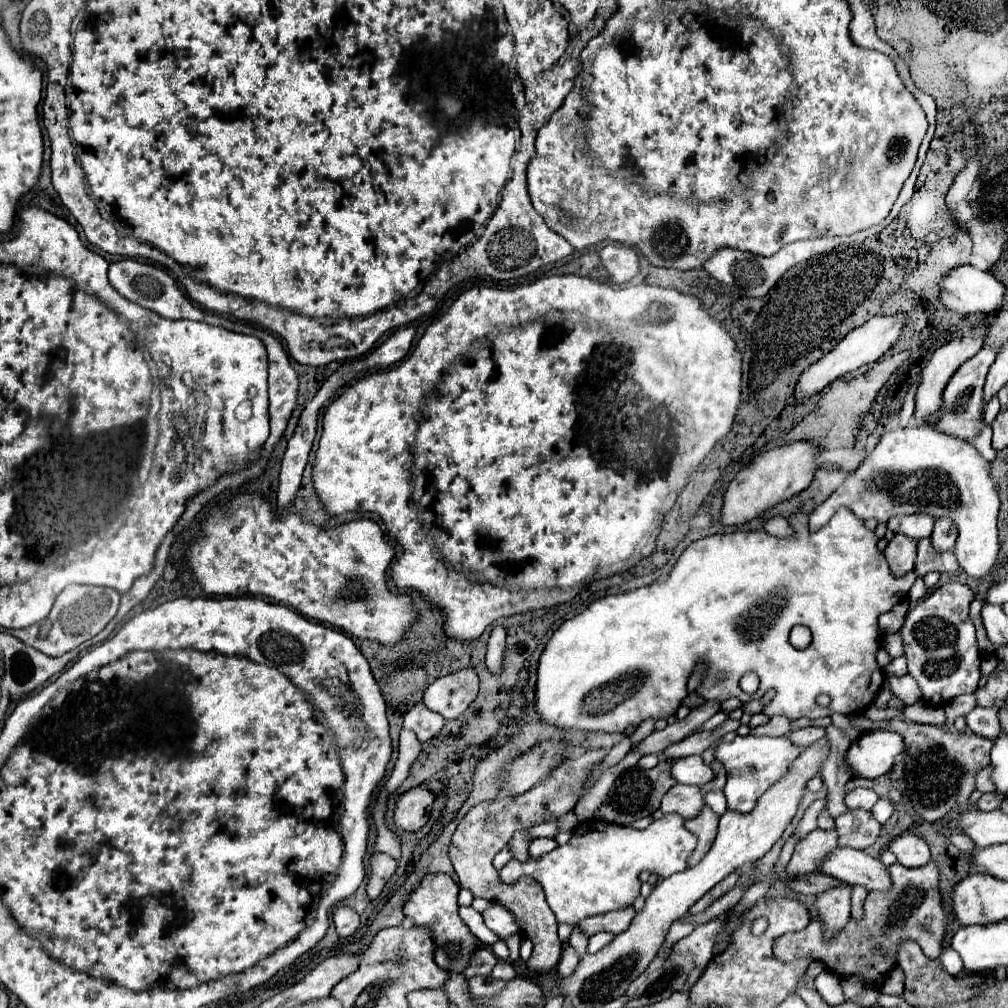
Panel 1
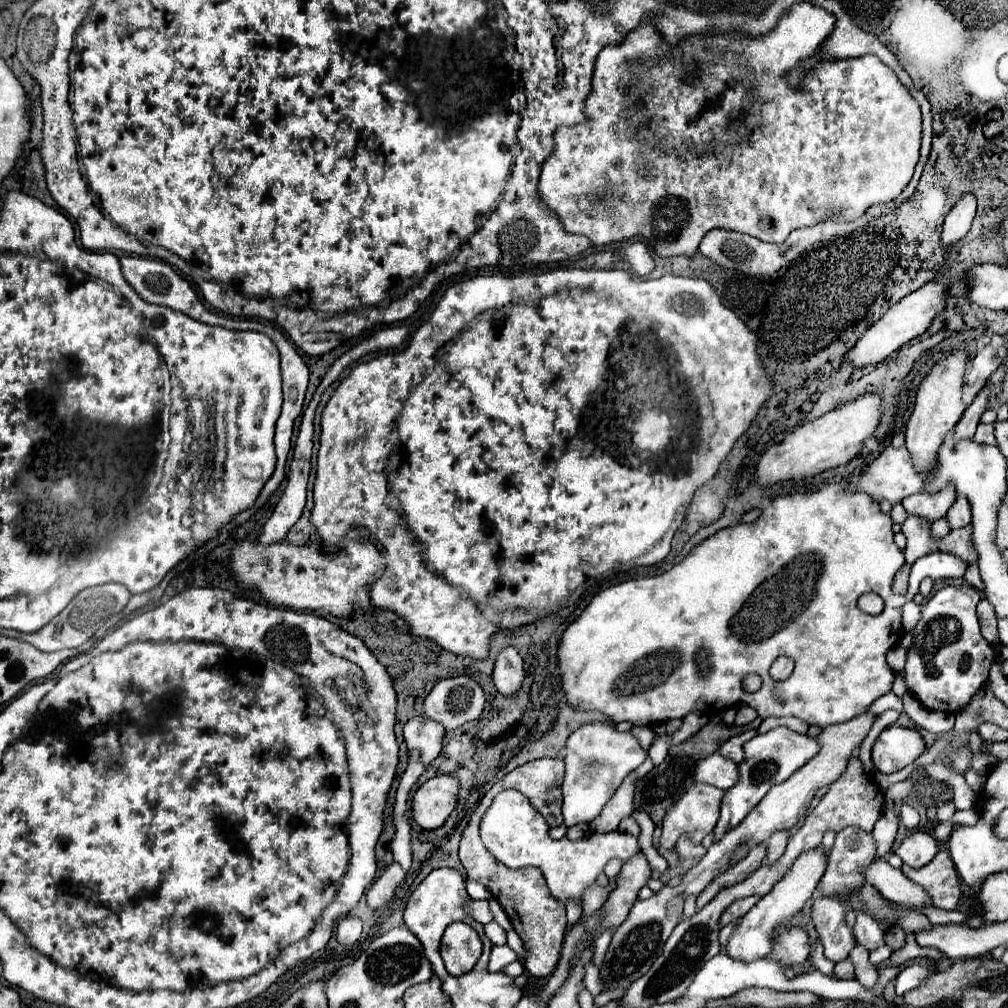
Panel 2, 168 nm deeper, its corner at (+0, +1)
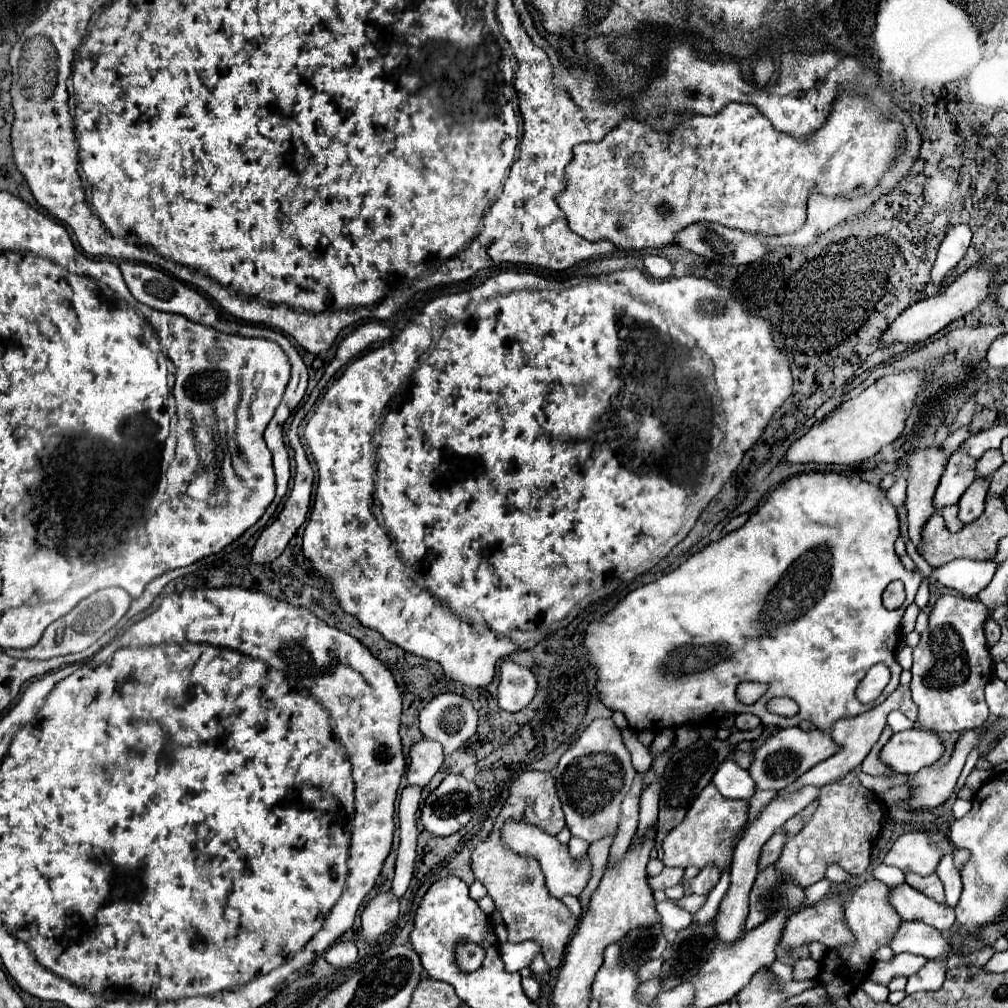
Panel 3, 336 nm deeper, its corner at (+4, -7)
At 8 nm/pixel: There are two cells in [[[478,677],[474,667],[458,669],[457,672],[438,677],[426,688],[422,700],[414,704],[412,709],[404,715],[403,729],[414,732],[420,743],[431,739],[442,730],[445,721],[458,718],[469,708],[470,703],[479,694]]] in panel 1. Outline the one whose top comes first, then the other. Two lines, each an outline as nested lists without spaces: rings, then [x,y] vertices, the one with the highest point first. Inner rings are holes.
[[[474,667],[438,677],[426,688],[423,704],[442,715],[445,721],[458,718],[479,694],[478,677]]]
[[[422,700],[414,704],[403,718],[403,729],[414,732],[420,743],[438,734],[443,726],[445,726],[444,717],[438,715],[438,712],[429,710]]]

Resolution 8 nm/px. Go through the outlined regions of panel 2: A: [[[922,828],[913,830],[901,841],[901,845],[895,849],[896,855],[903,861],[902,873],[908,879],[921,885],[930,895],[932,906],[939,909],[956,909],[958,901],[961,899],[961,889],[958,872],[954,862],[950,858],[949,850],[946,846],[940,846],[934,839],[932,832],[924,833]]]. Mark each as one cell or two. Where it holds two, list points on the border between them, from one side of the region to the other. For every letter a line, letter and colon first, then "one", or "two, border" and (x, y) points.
A: two, border (941, 846), (937, 853), (920, 867), (914, 867), (907, 863), (903, 864)

